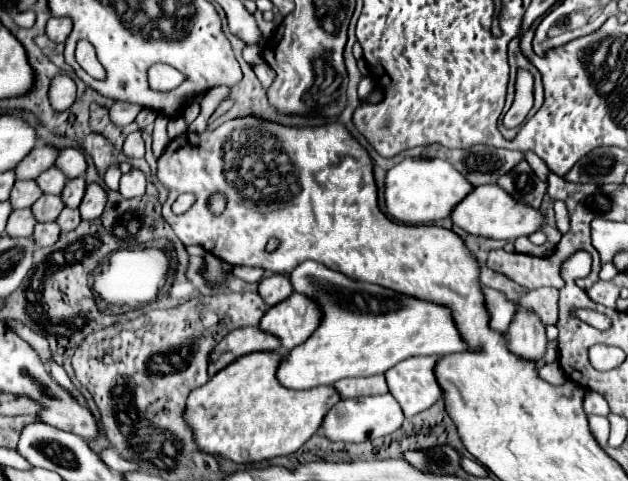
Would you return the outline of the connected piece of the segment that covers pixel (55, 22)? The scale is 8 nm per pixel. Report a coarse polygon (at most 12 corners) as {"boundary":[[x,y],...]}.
{"boundary":[[51,17],[47,37],[65,43],[73,29],[69,17]]}

